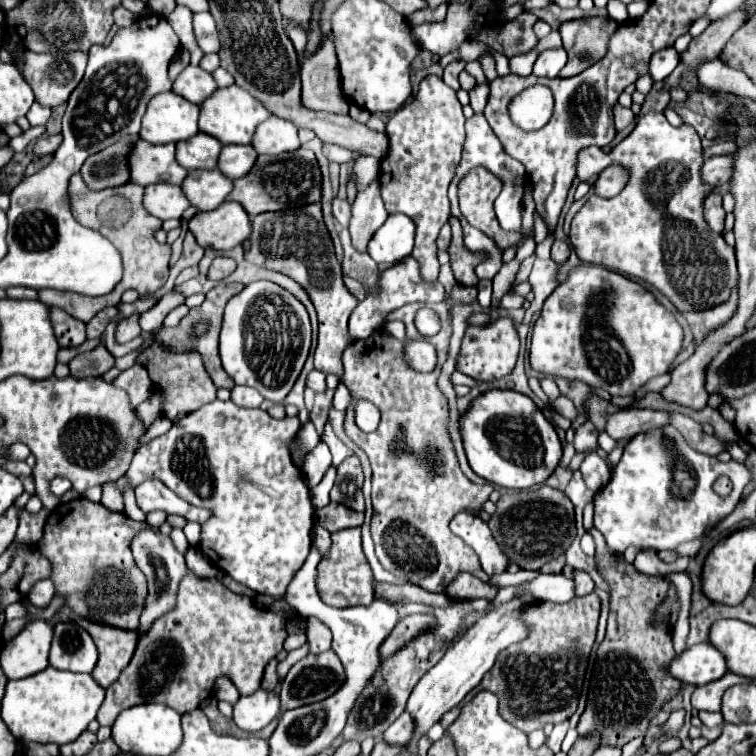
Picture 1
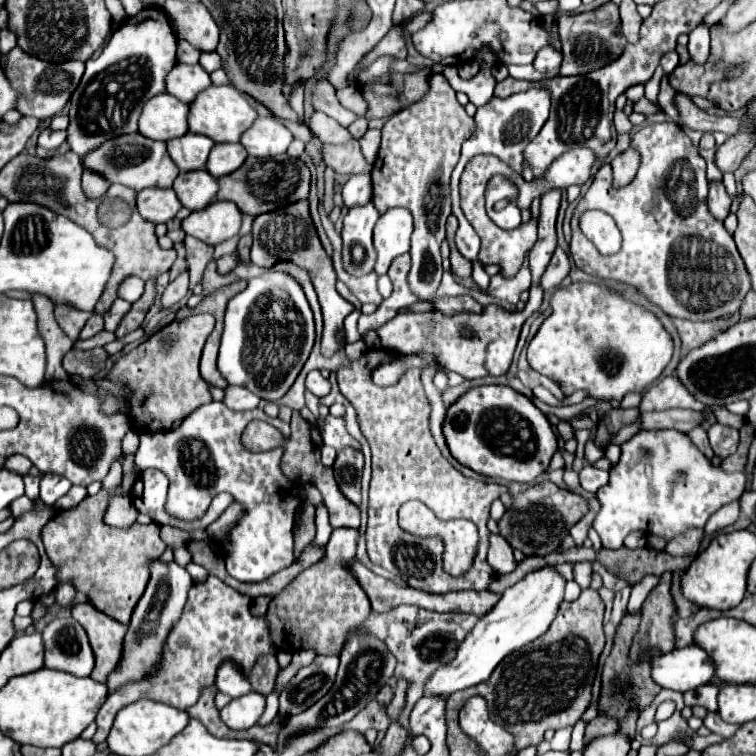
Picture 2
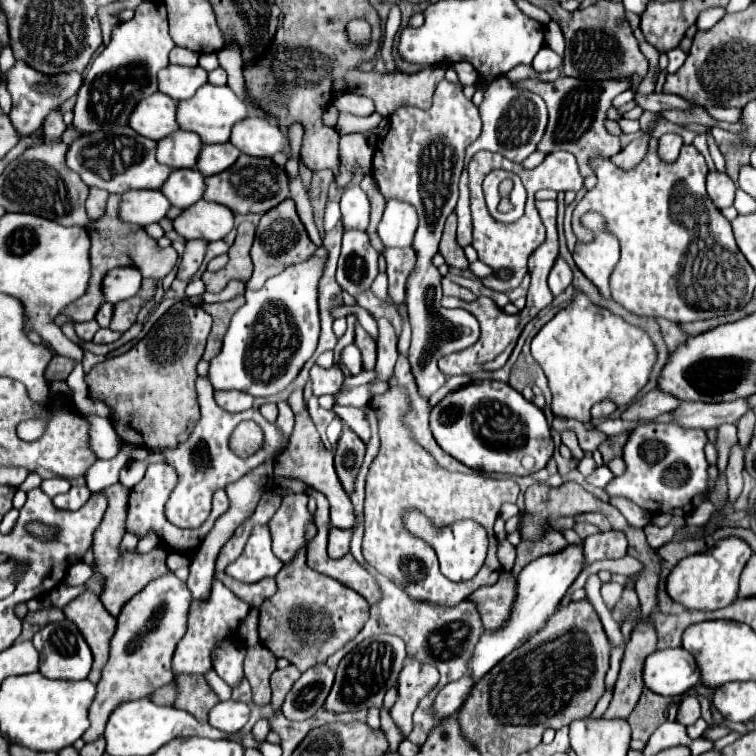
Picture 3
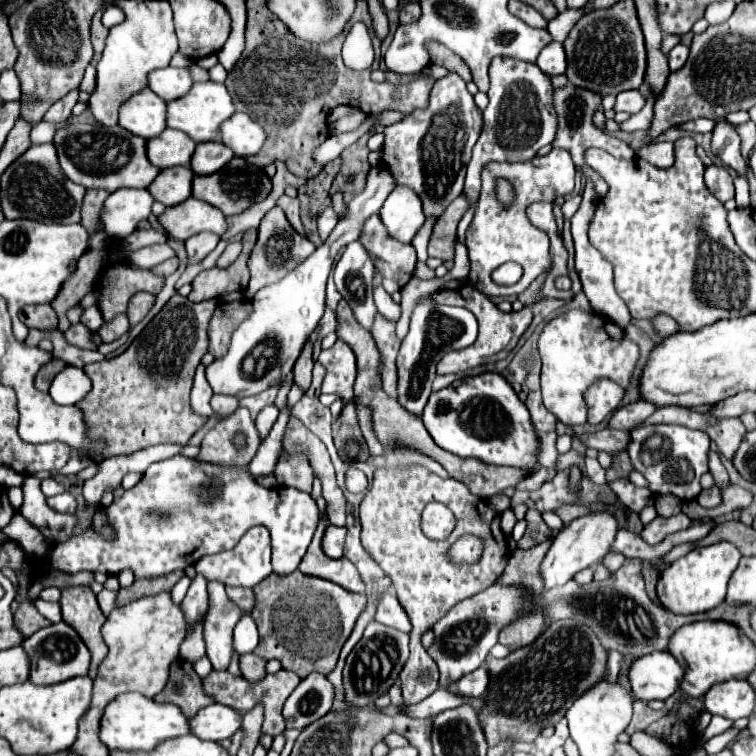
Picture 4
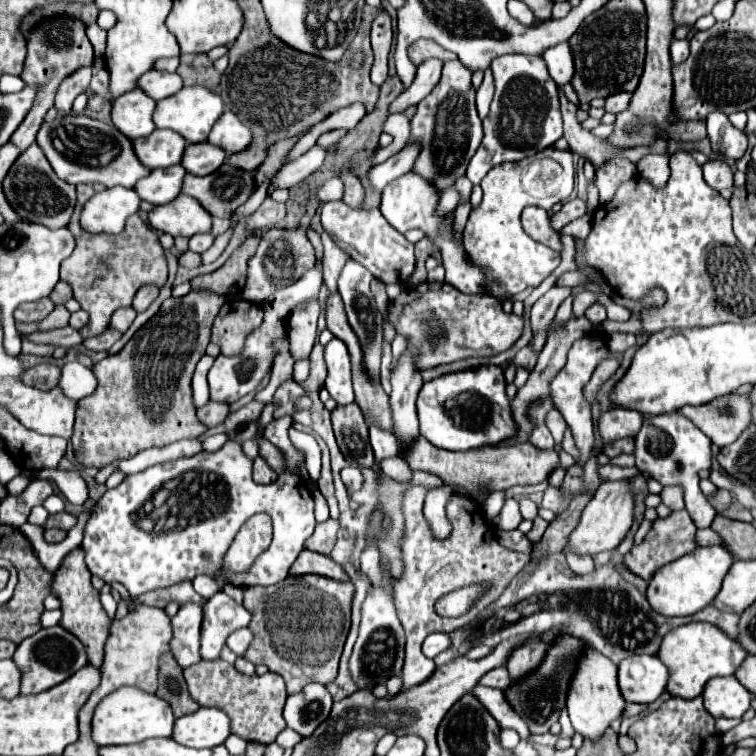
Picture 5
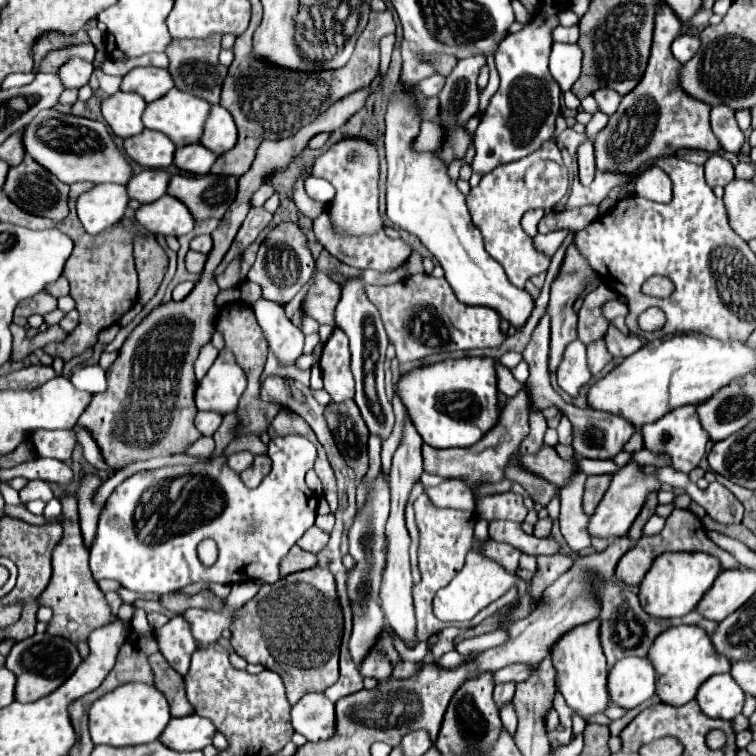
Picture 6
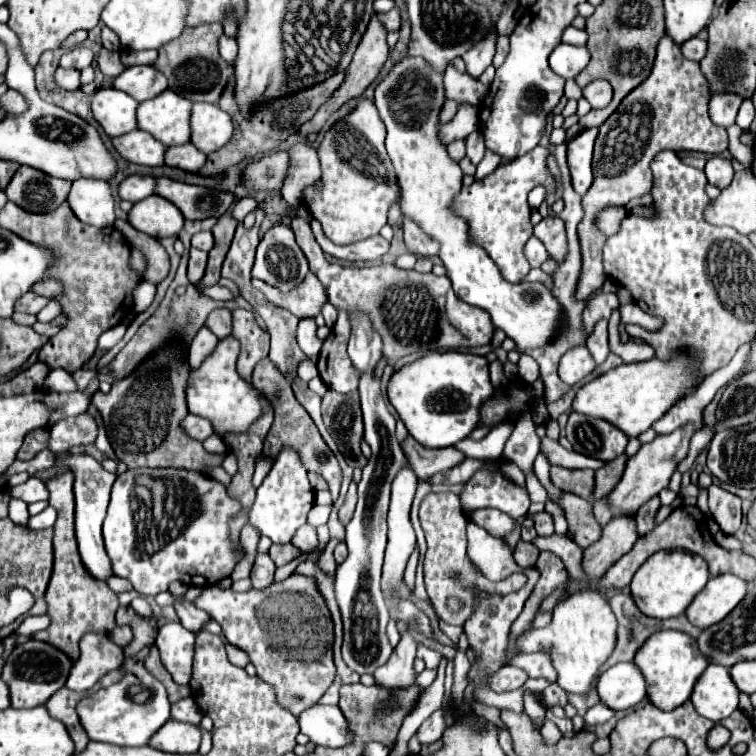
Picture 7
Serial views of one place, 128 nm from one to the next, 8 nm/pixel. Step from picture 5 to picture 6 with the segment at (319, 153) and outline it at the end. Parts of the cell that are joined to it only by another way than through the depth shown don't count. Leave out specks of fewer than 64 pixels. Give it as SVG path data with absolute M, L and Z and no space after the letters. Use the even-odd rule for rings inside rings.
M264 184L256 194L254 194L254 200L252 200L252 206L262 206L272 194L276 192L276 188L272 184Z

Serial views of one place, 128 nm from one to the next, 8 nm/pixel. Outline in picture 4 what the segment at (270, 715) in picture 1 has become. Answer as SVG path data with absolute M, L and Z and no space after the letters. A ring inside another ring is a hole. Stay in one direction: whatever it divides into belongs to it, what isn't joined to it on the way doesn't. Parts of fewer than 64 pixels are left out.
M214 702L202 708L198 716L190 718L190 724L192 724L192 732L202 740L222 742L242 726L242 712Z

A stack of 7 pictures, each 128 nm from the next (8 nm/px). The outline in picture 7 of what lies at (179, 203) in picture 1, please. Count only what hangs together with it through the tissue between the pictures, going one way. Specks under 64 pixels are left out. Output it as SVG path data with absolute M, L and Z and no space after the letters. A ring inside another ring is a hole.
M76 180L68 194L68 204L84 224L104 228L116 220L116 200L106 180Z

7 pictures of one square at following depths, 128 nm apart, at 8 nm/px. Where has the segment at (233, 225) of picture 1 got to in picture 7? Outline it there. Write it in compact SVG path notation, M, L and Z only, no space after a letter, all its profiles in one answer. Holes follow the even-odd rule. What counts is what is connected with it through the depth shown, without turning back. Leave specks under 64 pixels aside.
M158 194L148 196L148 200L136 202L134 208L128 212L128 222L136 230L152 238L178 236L184 228L182 212L170 200L164 200Z

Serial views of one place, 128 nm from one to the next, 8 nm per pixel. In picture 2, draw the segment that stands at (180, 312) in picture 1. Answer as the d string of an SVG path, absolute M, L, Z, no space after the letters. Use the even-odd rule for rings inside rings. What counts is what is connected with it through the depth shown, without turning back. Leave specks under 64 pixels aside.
M212 260L212 262L207 264L204 270L202 294L188 298L188 304L186 304L186 306L188 306L188 308L196 306L198 302L203 300L206 296L209 296L210 292L214 292L216 288L226 286L226 284L230 284L230 282L234 282L234 280L236 280L236 276L218 276L218 272L216 272L216 262Z

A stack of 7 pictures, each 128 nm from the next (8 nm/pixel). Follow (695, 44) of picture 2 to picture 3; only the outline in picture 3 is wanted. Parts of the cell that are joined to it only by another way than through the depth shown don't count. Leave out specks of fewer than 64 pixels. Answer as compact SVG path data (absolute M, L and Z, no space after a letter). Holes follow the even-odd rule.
M710 8L710 10L704 10L700 16L698 16L698 30L710 30L720 18L724 16L724 8Z

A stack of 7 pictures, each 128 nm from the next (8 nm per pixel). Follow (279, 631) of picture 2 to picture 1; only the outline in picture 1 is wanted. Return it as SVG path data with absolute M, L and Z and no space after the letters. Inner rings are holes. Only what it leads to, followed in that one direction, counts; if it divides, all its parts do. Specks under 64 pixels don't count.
M346 528L344 532L332 534L332 548L328 560L322 560L318 566L318 580L316 580L320 598L328 606L346 608L346 606L368 606L374 600L374 576L370 564L362 552L360 528Z

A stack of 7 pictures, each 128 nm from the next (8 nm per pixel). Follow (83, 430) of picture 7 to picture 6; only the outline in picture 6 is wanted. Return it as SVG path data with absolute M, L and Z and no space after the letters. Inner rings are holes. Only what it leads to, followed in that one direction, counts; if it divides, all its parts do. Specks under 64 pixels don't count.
M34 430L30 434L30 442L36 448L36 456L48 456L66 462L72 456L76 438L74 430Z

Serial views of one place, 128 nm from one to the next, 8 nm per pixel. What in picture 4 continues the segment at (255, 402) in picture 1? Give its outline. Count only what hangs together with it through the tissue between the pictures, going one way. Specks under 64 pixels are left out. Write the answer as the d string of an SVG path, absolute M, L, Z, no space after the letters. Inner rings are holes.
M214 394L212 396L212 408L214 412L218 412L220 416L228 416L232 414L238 406L240 406L240 400L236 396L224 396L224 394Z

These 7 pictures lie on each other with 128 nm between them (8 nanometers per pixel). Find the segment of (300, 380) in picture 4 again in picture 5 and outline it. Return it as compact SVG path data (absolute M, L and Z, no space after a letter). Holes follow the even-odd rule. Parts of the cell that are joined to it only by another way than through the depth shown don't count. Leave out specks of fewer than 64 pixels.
M318 302L308 304L304 312L294 312L288 318L288 332L290 351L295 361L309 358L312 346L316 342L316 320L318 320L320 308Z

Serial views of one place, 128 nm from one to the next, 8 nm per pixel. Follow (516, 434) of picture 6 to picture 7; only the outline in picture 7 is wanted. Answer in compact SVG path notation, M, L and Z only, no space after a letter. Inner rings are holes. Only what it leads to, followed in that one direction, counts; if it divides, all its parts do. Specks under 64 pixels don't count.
M410 436L402 444L402 450L408 456L408 460L412 460L412 468L416 468L416 476L420 480L428 480L438 472L450 470L450 468L458 466L466 458L464 452L456 450L454 446L432 450L432 448L422 446L420 442L416 442Z

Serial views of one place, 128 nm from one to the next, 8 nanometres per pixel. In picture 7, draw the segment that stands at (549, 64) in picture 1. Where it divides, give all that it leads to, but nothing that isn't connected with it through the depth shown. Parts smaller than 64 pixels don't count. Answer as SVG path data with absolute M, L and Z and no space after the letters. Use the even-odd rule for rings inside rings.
M560 42L550 54L550 68L564 80L570 80L570 78L576 78L576 74L584 70L588 60L590 56L588 56L586 46L570 46L570 44Z

